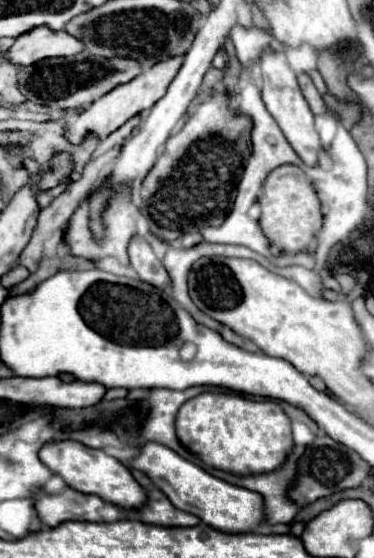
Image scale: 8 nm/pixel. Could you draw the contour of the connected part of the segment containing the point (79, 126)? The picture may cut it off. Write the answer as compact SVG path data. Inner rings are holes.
M170 56L168 60L162 60L158 64L154 64L152 68L148 68L146 72L142 72L140 76L136 76L134 80L130 80L128 84L122 84L118 88L114 88L112 92L108 92L104 98L96 100L88 110L84 110L82 114L78 114L76 122L68 126L66 138L72 144L80 144L82 138L88 132L94 132L98 138L106 138L108 134L112 134L116 128L120 128L128 118L132 118L138 112L148 110L150 106L154 106L154 102L158 102L158 98L162 98L170 86L170 82L174 80L174 76L178 74L180 66L182 66L184 56Z

